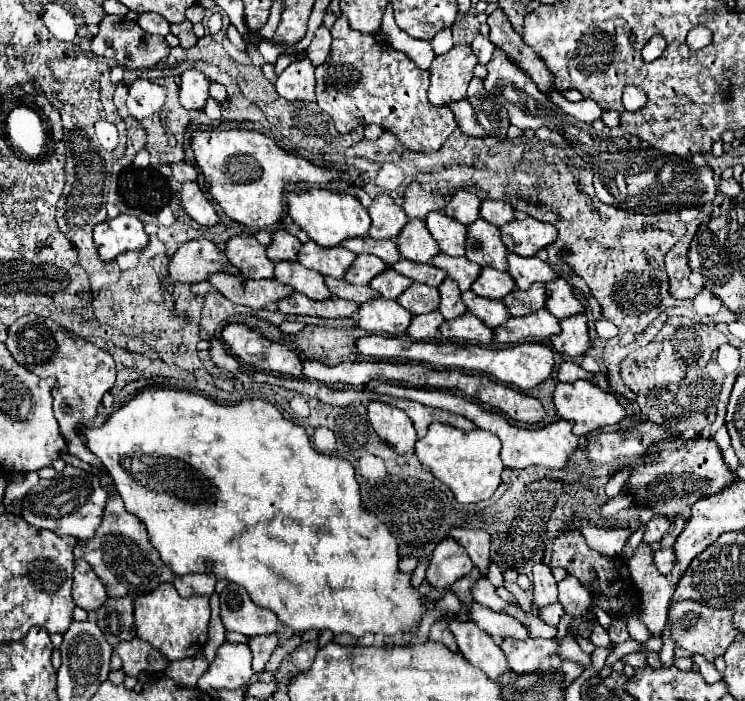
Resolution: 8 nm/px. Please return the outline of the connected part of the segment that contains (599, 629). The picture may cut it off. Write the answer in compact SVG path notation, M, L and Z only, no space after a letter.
M596 623L594 629L592 629L590 641L592 641L596 647L606 647L606 645L610 645L610 637L608 637L606 629L604 629L602 625L598 625L598 623Z

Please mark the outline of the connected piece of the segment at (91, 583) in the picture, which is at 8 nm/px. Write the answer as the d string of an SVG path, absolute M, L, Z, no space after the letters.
M76 559L74 563L74 585L72 585L72 599L78 607L86 611L98 609L106 601L106 591L98 575L90 569L84 559Z

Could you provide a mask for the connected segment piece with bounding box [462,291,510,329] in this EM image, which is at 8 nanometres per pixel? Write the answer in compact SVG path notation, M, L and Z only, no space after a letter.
M464 291L462 301L466 303L466 309L472 315L476 315L480 321L484 321L484 325L488 325L490 329L498 327L498 323L504 323L506 319L510 319L510 313L506 311L506 305L502 301L478 297L474 291Z

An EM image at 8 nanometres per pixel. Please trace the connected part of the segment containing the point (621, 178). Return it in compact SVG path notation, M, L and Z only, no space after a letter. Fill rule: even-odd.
M500 47L494 49L486 69L488 77L484 79L484 89L508 111L510 125L532 131L538 127L548 127L572 143L572 149L592 169L596 195L602 203L650 217L666 211L678 211L682 207L700 207L714 201L716 185L708 165L692 167L686 159L654 151L652 147L634 149L624 137L610 137L602 131L594 131L590 123L582 123L572 115L566 115L550 99L546 99L546 95L538 91L536 83L530 81L530 75L526 75L506 53L502 53ZM650 179L654 181L650 183Z

